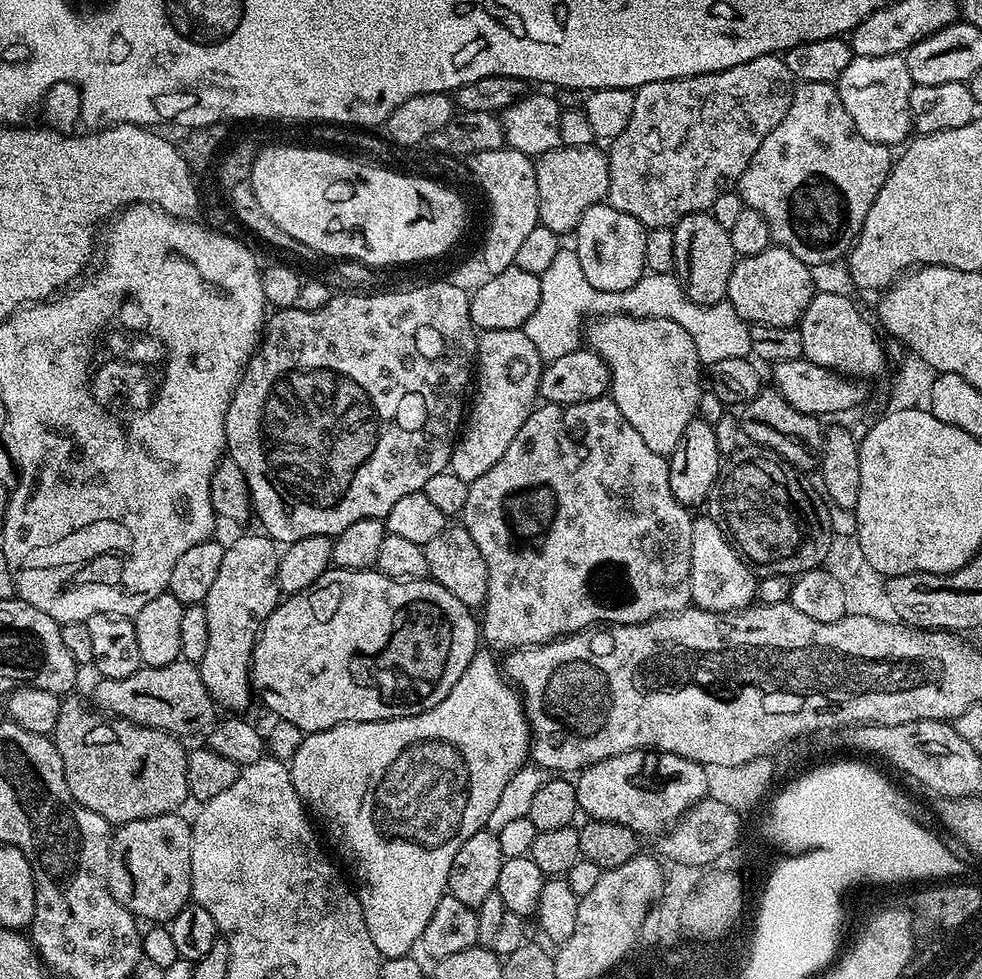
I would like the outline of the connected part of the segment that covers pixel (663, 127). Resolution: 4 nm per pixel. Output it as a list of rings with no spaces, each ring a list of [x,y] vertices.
[[[779,55],[759,56],[750,62],[742,62],[738,66],[730,66],[726,70],[718,70],[710,74],[698,74],[697,76],[687,76],[681,80],[663,80],[662,82],[650,82],[646,86],[635,89],[634,110],[630,117],[630,122],[622,133],[618,134],[615,140],[611,141],[607,149],[608,158],[608,194],[607,203],[614,206],[614,210],[622,210],[622,214],[630,214],[638,218],[638,222],[644,224],[645,229],[669,228],[671,229],[683,216],[690,215],[691,212],[706,212],[711,209],[714,198],[725,187],[724,180],[739,181],[740,176],[750,166],[750,158],[758,154],[758,146],[762,146],[762,141],[782,118],[786,118],[786,110],[790,110],[792,93],[794,91],[794,81],[790,70],[786,70],[786,62]]]

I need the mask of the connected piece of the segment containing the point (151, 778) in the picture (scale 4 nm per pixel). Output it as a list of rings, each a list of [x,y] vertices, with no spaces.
[[[72,698],[65,699],[60,705],[54,743],[62,758],[66,786],[70,790],[72,799],[86,806],[86,810],[102,814],[102,818],[106,818],[112,826],[179,813],[184,800],[189,799],[186,782],[188,752],[179,744],[181,741],[162,729],[132,724],[119,718],[99,720],[96,716],[88,716],[88,708],[82,701],[70,699]]]

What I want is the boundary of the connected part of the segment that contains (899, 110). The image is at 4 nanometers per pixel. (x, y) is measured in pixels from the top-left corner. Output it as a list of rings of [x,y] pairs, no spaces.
[[[853,55],[850,66],[842,70],[835,86],[846,106],[846,114],[850,114],[862,138],[866,138],[872,144],[893,146],[892,144],[900,143],[903,145],[913,135],[910,114],[910,90],[913,82],[904,56],[870,58]]]

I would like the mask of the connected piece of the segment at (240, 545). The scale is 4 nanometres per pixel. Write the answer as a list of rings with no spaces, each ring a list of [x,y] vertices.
[[[240,536],[224,549],[222,566],[203,606],[210,639],[206,654],[198,665],[202,682],[221,709],[244,708],[254,700],[252,690],[252,651],[260,629],[282,599],[278,586],[278,562],[281,549],[268,536]]]

